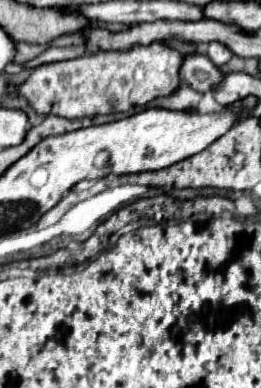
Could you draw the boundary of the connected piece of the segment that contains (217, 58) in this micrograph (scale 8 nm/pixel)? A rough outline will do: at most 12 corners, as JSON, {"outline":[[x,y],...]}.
{"outline":[[221,42],[207,46],[207,56],[223,66],[231,60],[231,50]]}

